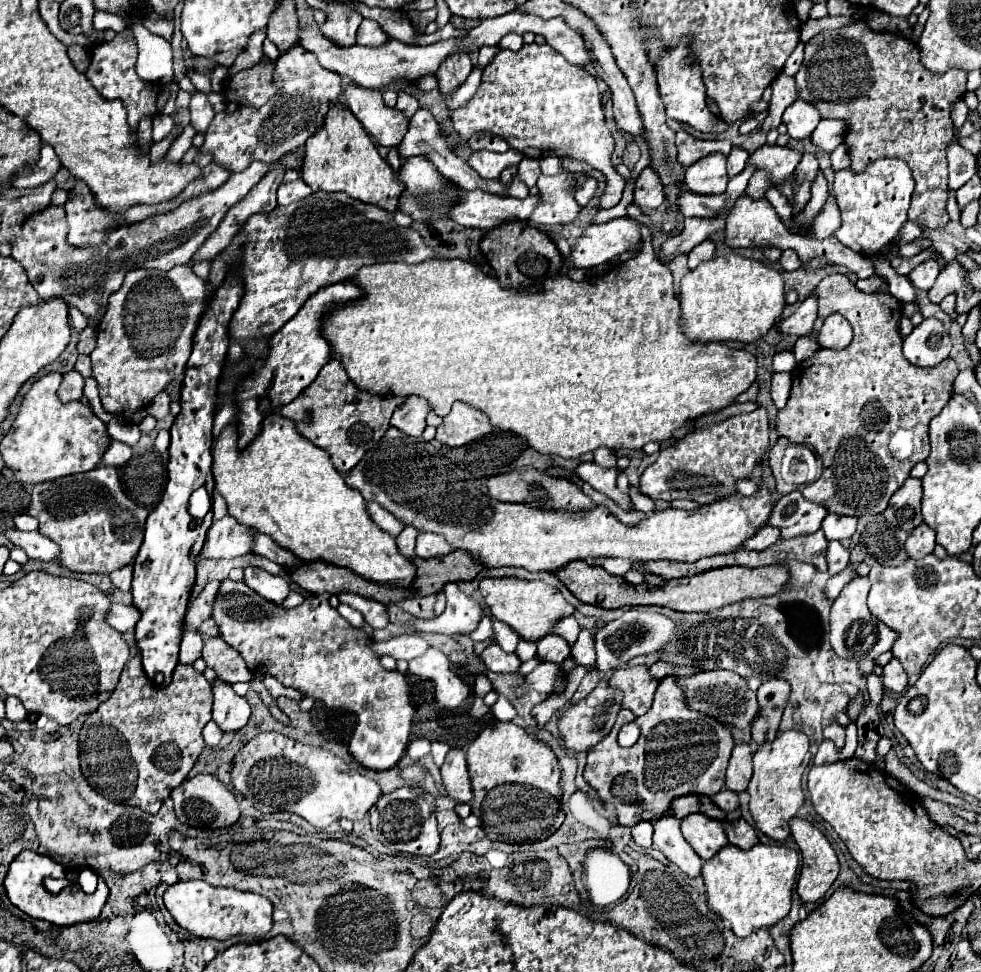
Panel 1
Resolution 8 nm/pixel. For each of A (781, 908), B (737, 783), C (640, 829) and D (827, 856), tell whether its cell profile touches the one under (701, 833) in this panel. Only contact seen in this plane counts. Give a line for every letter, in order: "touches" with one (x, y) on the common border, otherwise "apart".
A: touches (716, 851)
B: apart
C: apart
D: apart

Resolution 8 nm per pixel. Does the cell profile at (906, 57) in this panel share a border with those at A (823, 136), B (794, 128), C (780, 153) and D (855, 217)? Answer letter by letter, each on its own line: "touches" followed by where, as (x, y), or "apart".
A: touches (838, 119)
B: touches (811, 105)
C: apart
D: touches (893, 159)

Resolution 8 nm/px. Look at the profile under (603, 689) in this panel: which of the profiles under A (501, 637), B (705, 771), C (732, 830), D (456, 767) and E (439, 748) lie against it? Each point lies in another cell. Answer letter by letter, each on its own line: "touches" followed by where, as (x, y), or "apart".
A: apart
B: touches (606, 733)
C: apart
D: apart
E: apart

